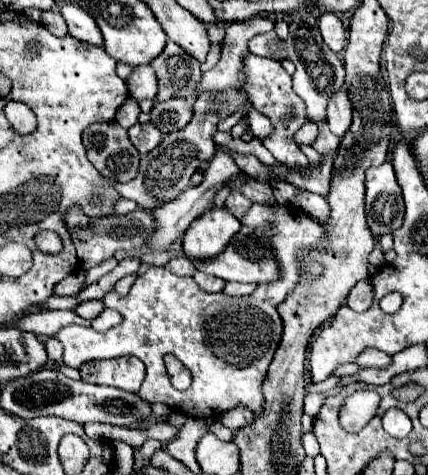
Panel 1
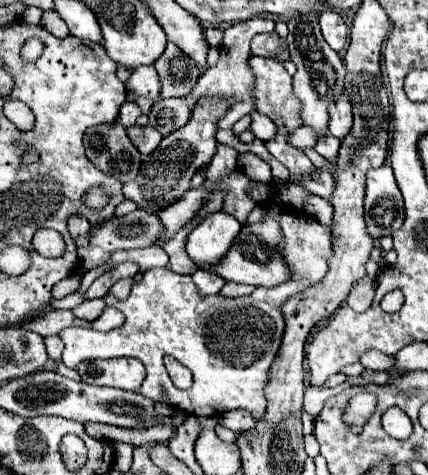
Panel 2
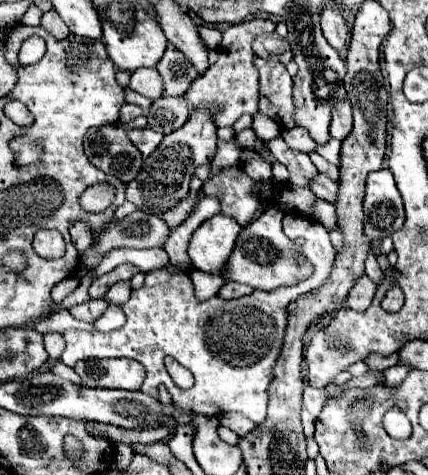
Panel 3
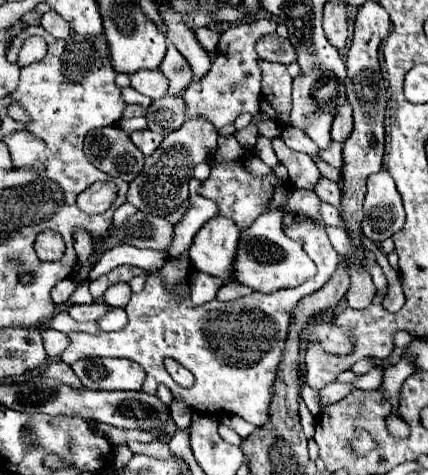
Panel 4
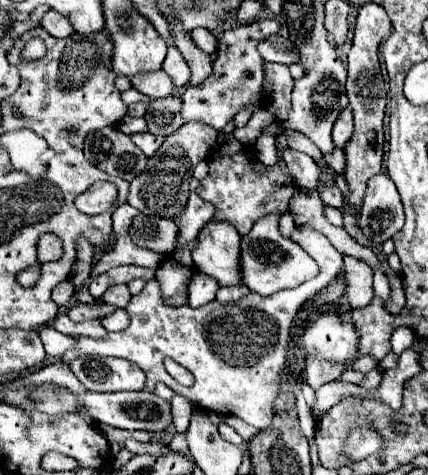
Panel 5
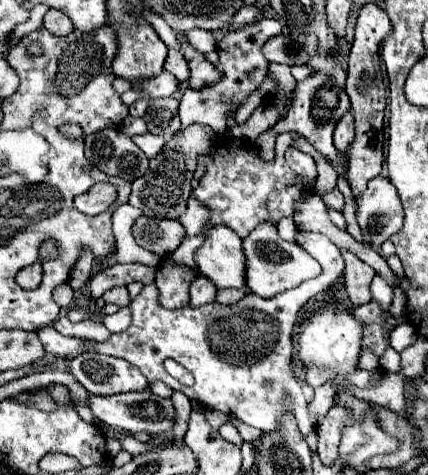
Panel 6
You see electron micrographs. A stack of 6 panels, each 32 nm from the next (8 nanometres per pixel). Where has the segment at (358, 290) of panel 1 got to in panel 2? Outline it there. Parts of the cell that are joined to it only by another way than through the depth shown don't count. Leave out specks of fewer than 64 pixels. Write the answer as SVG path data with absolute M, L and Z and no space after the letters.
M362 278L348 294L346 304L356 310L356 312L364 312L374 298L374 282L370 278Z

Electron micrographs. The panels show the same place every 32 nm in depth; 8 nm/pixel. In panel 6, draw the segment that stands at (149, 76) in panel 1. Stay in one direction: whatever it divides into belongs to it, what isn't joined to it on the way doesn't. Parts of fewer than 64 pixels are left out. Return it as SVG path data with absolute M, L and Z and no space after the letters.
M160 72L148 80L140 82L140 88L144 92L148 92L150 98L168 98L168 96L176 96L178 92L178 82L170 72Z

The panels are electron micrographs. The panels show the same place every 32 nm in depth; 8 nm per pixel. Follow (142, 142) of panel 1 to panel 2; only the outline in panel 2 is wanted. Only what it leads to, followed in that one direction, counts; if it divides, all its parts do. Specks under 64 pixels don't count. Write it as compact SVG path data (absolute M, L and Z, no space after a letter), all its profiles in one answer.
M150 124L146 126L132 126L128 128L128 136L132 140L132 144L142 152L142 154L150 154L162 140L162 134L152 128Z

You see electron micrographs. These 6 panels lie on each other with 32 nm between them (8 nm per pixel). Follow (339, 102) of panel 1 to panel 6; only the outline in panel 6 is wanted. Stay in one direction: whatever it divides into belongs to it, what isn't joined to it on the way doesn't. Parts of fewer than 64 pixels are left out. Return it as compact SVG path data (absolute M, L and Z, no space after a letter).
M346 112L336 128L334 128L334 146L346 154L348 150L348 144L352 144L352 136L354 136L354 118L352 118L352 112Z

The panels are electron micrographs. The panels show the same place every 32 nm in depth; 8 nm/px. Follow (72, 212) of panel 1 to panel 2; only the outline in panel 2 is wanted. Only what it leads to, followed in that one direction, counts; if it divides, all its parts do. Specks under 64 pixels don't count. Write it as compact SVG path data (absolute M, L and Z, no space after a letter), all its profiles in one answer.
M72 214L68 218L68 230L70 230L76 246L84 246L88 242L86 236L88 236L88 230L90 230L90 222L80 214Z

